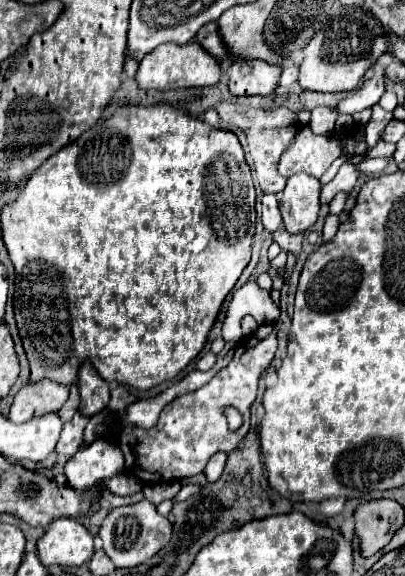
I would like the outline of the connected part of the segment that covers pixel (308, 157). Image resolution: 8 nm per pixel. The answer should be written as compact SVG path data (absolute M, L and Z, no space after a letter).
M301 126L301 132L289 152L283 154L279 162L279 172L289 178L297 172L307 172L315 178L321 178L327 168L333 164L337 156L343 152L357 152L365 150L365 144L353 142L353 132L335 132L329 136L317 136L311 132L309 126Z

